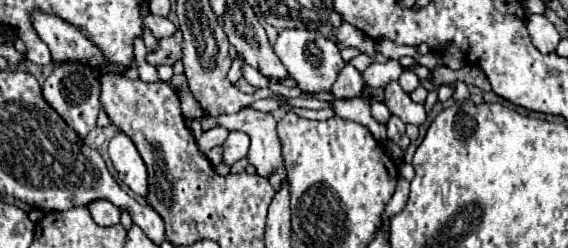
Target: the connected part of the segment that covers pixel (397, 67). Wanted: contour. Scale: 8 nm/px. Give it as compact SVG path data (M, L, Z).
M389 60L385 64L373 62L365 72L363 72L363 80L367 86L381 86L385 88L391 80L397 80L399 74L403 72L399 60Z

